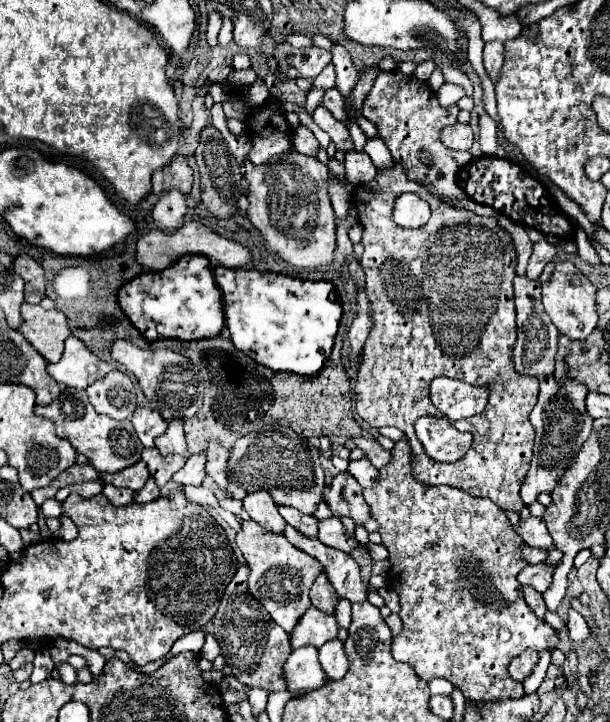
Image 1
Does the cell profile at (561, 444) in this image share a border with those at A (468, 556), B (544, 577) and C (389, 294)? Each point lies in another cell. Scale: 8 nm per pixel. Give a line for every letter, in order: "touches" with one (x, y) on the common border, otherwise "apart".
A: apart
B: apart
C: touches (532, 445)

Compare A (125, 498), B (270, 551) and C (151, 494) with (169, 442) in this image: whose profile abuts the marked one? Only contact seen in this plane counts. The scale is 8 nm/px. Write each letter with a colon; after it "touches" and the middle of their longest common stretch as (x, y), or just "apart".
A: apart
B: apart
C: apart

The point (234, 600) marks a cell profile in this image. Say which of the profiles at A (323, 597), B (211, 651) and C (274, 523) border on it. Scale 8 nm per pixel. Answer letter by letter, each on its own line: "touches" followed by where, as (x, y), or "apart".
A: apart
B: touches (216, 640)
C: apart

